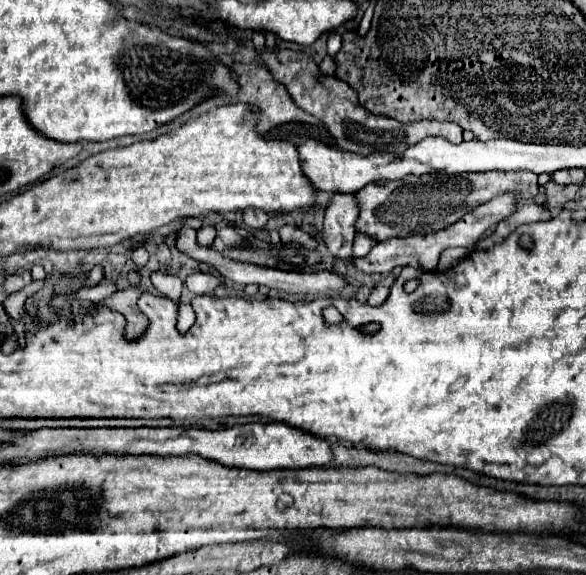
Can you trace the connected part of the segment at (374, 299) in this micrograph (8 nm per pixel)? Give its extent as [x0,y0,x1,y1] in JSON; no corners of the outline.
[367,285,389,305]

